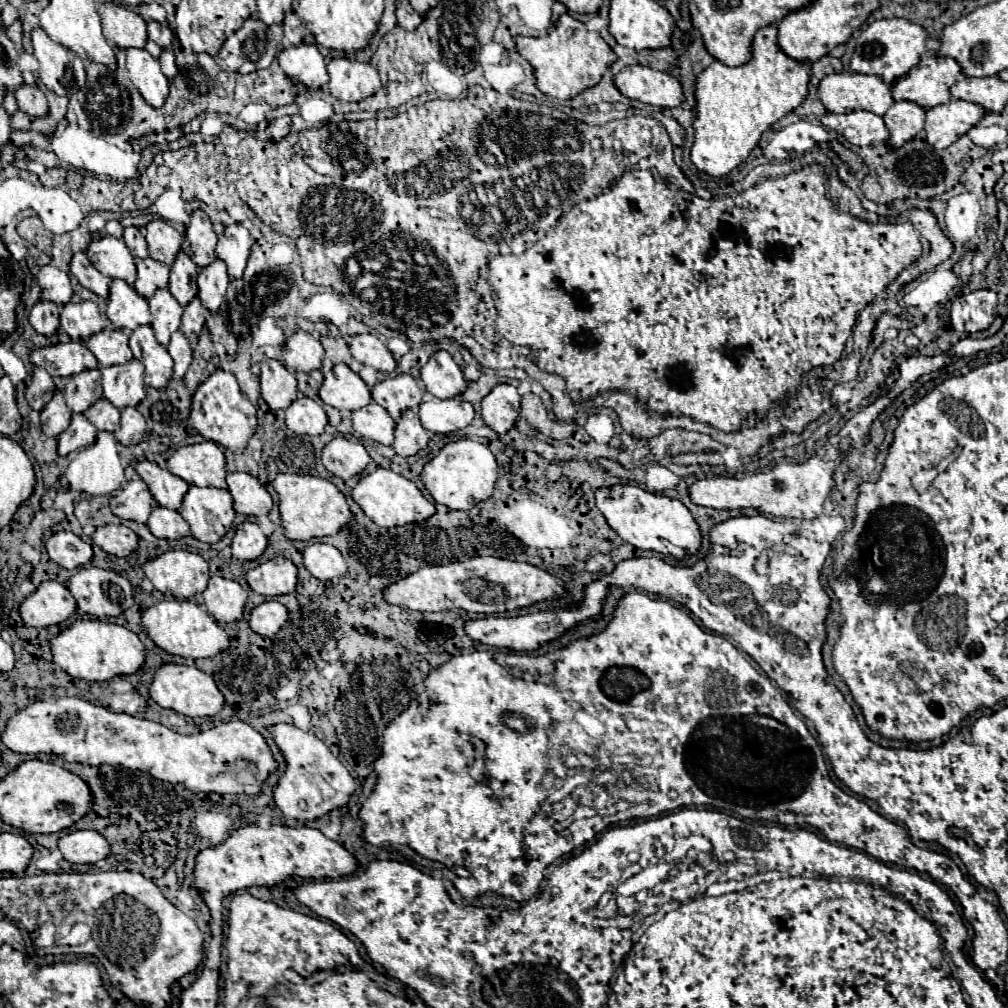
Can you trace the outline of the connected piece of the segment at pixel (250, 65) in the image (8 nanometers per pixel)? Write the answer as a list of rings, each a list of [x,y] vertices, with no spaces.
[[[248,18],[240,30],[228,38],[220,48],[220,58],[236,58],[240,66],[236,72],[250,74],[260,68],[268,68],[276,56],[278,42],[274,38],[266,38],[268,26],[264,26],[256,18]]]

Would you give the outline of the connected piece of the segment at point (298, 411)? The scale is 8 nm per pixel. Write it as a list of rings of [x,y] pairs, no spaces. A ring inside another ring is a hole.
[[[302,394],[298,400],[290,404],[290,408],[286,408],[286,426],[294,434],[318,436],[324,432],[326,424],[328,424],[328,416],[324,408]]]

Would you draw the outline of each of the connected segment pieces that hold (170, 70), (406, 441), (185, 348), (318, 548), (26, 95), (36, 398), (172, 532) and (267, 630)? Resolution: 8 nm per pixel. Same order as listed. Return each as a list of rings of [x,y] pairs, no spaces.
[[[162,50],[162,56],[160,56],[160,66],[164,70],[164,76],[170,80],[170,84],[174,82],[174,76],[178,72],[176,68],[176,62],[174,62],[174,52],[172,50]]]
[[[406,410],[396,424],[396,440],[392,444],[394,452],[400,456],[414,456],[428,446],[428,432],[422,428],[418,414]]]
[[[182,332],[172,334],[172,340],[168,344],[168,352],[174,360],[174,378],[176,380],[184,378],[184,374],[192,362],[192,348],[190,348],[190,342],[186,340],[186,336]]]
[[[310,544],[304,550],[304,566],[318,580],[334,580],[348,572],[344,556],[330,544]]]
[[[24,84],[14,92],[14,96],[22,112],[34,118],[44,118],[48,114],[48,102],[46,102],[46,96],[40,92],[40,88]]]
[[[34,368],[34,374],[26,388],[26,402],[30,404],[30,408],[40,412],[52,400],[54,392],[56,392],[56,386],[52,376],[42,368]]]
[[[154,506],[146,526],[150,528],[150,532],[156,538],[178,540],[178,538],[190,536],[188,522],[176,510],[168,510],[168,508],[162,508],[162,506]]]
[[[268,600],[252,610],[250,628],[260,636],[274,636],[288,620],[288,610],[278,600]]]

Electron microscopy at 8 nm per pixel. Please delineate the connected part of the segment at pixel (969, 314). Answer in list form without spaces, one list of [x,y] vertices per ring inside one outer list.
[[[976,290],[970,294],[960,296],[952,304],[950,322],[956,332],[980,332],[990,328],[990,324],[996,318],[996,292],[992,290]]]

